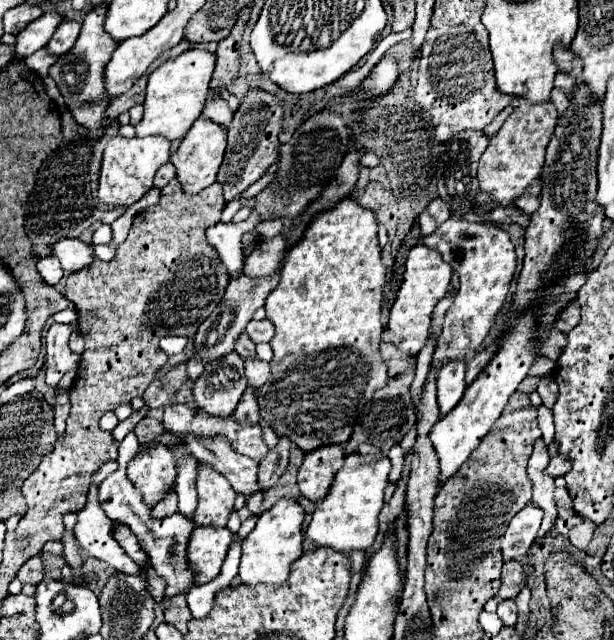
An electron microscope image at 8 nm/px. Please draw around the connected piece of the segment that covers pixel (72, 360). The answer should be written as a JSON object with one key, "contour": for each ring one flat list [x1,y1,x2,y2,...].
{"contour":[[51,324,47,332,47,358,45,358,45,382,55,386,65,372,75,372,79,364,79,356,73,354,67,346,71,332,77,324]]}

